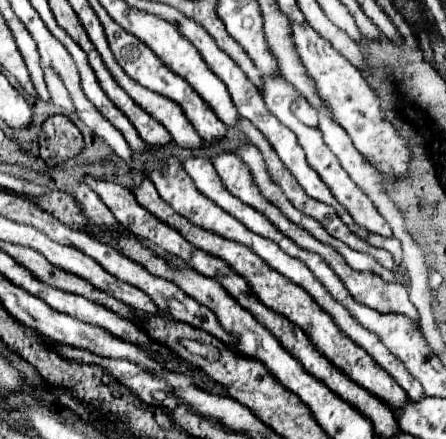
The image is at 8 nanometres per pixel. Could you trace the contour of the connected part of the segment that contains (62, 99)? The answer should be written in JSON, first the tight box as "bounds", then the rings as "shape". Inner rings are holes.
{"bounds":[44,68,76,112],"shape":[[[50,68],[44,70],[44,76],[46,76],[46,86],[48,86],[48,92],[50,92],[50,98],[56,106],[62,106],[66,112],[76,112],[74,106],[72,106],[72,100],[68,96],[68,90],[64,88],[62,80],[56,76],[56,72],[50,72]]]}

